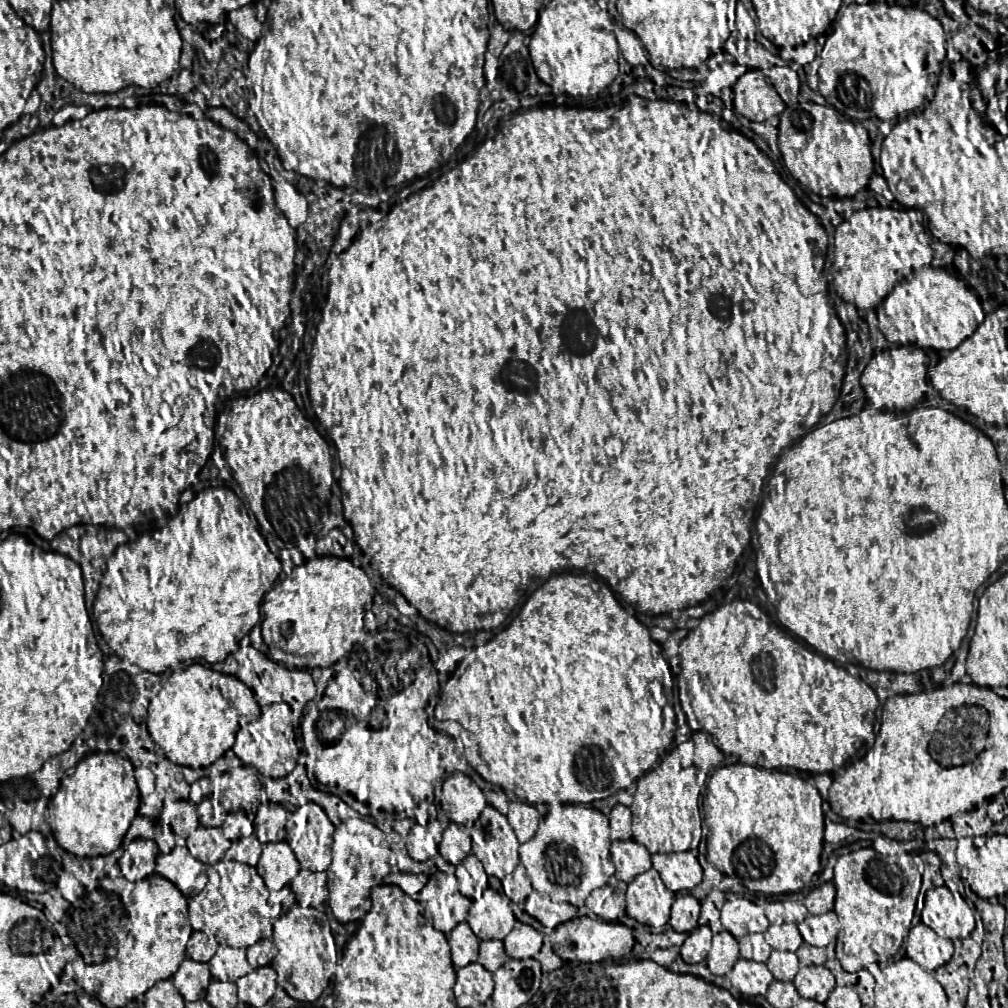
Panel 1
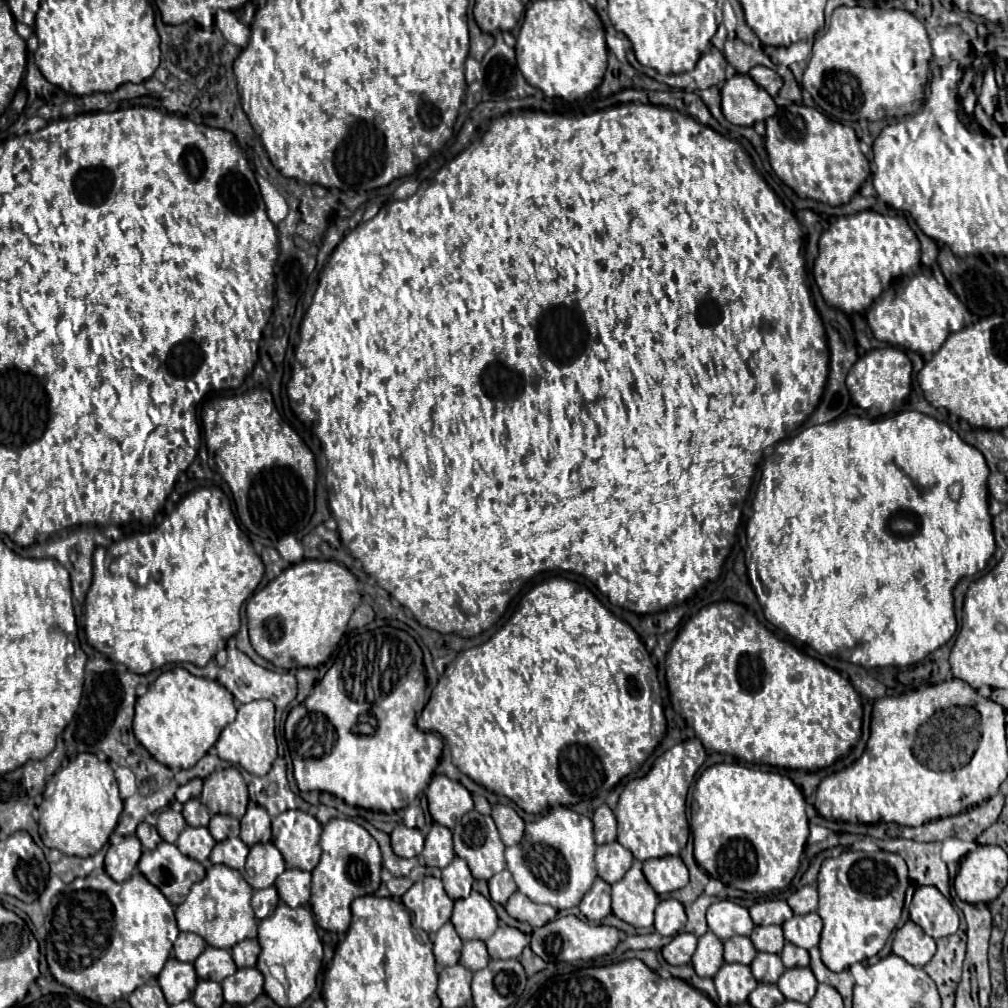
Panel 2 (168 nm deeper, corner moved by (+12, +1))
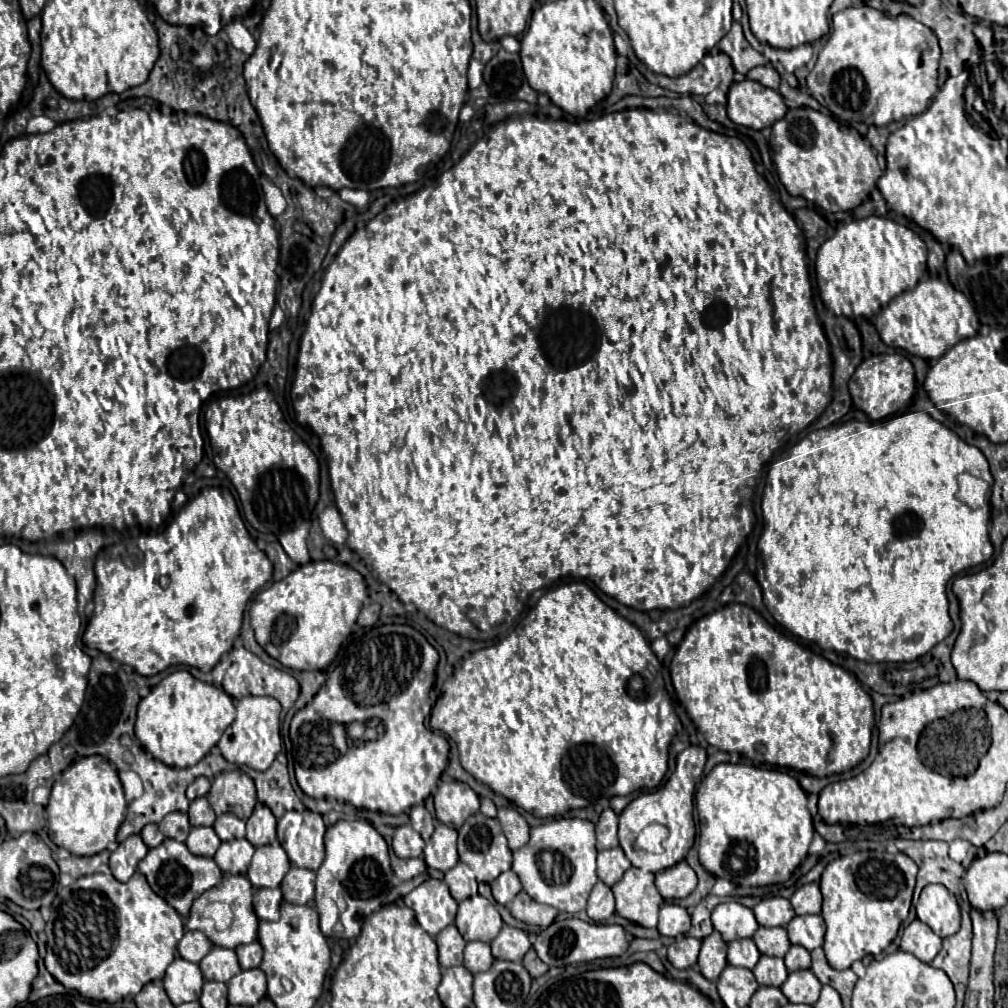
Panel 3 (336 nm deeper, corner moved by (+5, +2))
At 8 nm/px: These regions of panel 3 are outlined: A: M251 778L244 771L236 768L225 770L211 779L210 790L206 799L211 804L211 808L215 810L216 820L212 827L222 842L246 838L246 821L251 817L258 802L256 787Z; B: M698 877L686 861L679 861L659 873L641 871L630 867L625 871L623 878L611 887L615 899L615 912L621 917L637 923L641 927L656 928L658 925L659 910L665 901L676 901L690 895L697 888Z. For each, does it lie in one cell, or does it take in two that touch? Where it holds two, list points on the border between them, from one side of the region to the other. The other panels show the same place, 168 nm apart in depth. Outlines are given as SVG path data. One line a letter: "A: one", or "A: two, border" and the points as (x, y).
A: two, border (216, 816), (224, 812), (231, 812), (245, 821)
B: two, border (655, 874), (654, 885), (664, 901)

